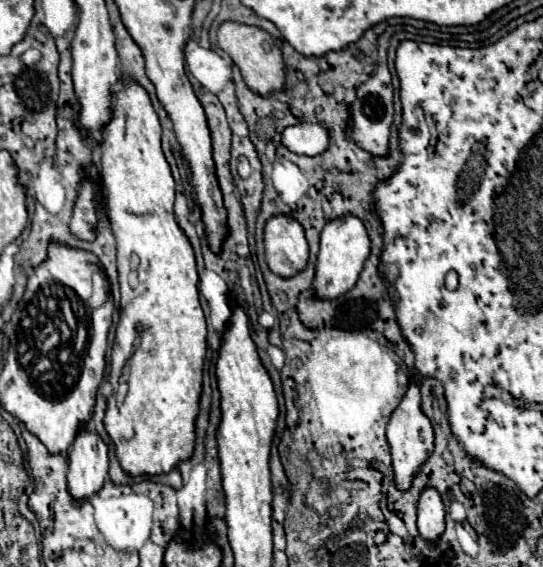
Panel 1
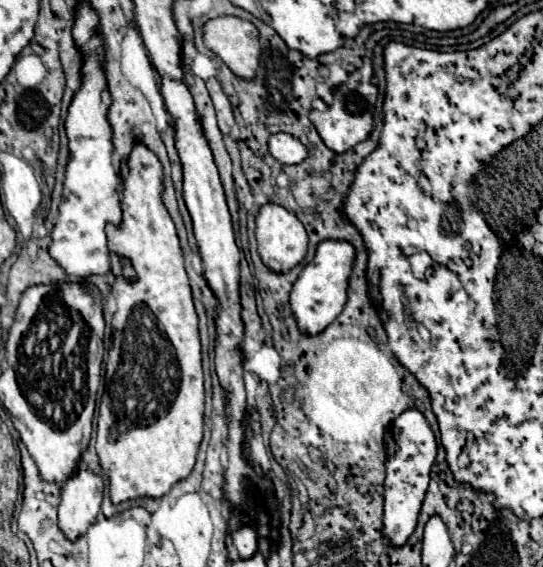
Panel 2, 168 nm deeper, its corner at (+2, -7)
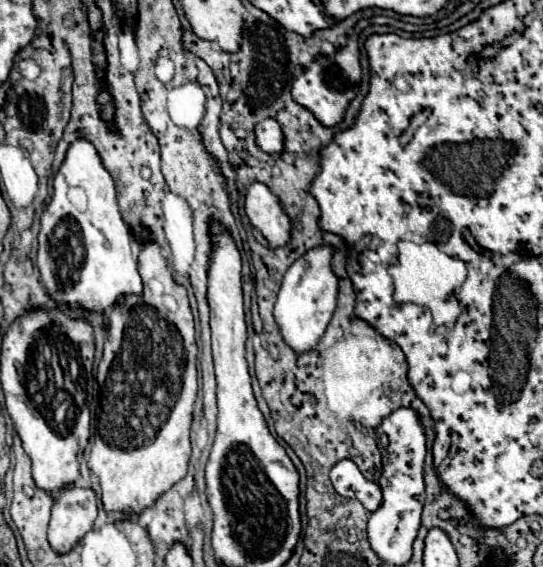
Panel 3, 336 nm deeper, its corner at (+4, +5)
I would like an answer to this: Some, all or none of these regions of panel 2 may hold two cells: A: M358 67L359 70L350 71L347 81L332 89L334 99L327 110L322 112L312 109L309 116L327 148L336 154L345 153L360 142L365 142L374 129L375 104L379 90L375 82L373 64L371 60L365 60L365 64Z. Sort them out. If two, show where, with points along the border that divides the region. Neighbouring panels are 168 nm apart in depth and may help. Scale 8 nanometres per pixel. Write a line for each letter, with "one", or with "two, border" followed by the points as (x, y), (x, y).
A: one

